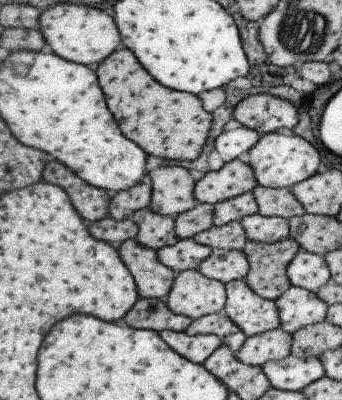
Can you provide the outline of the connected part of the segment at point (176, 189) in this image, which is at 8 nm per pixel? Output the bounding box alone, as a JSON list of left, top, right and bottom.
[148,166,197,218]

